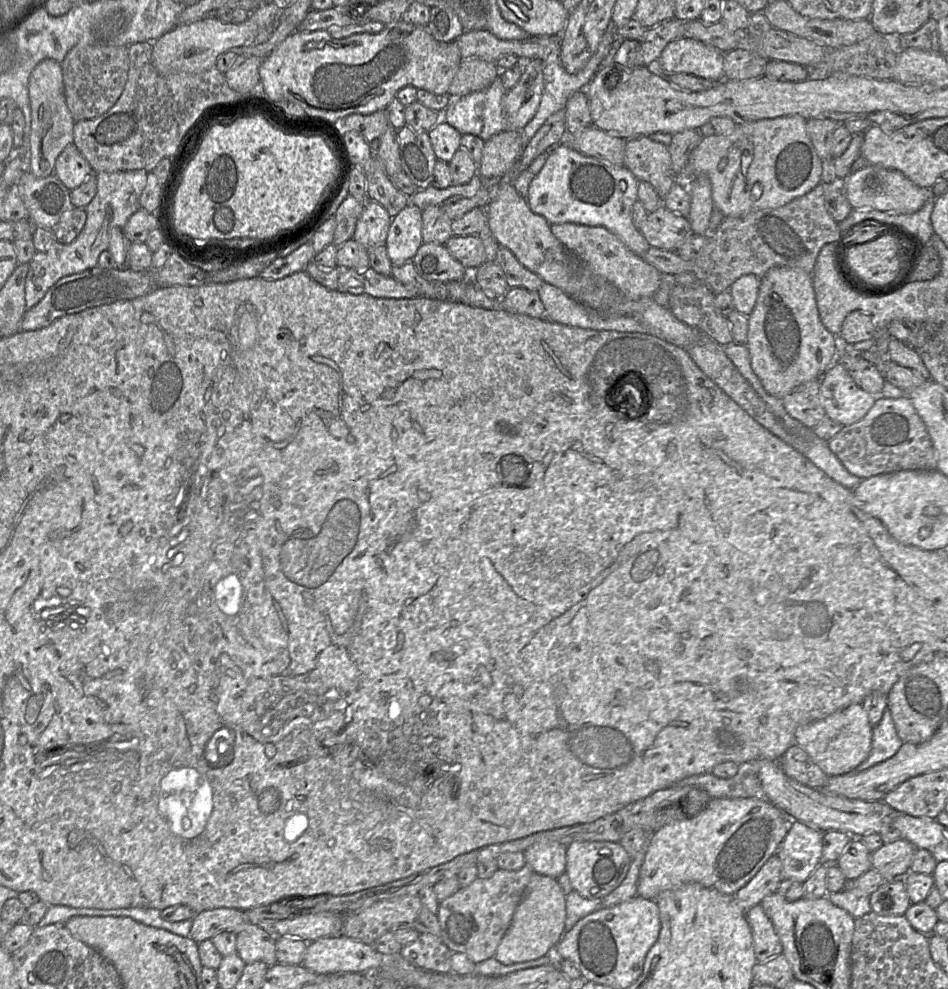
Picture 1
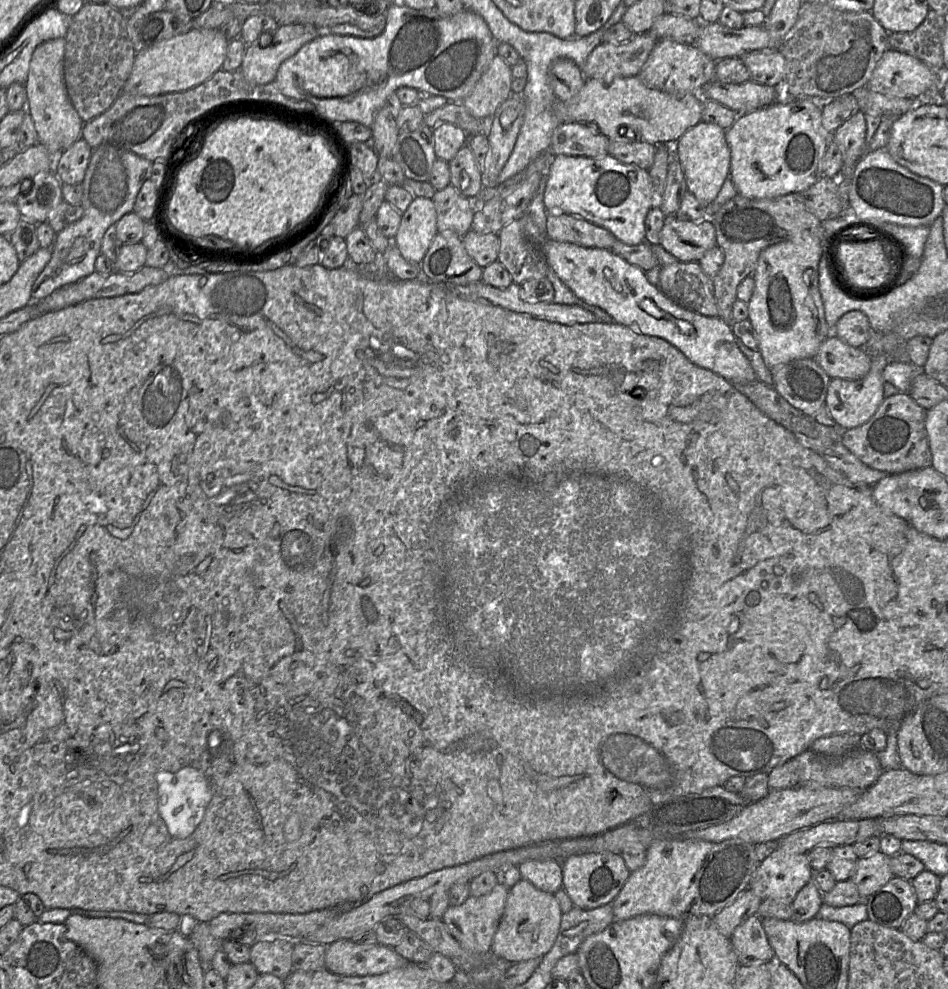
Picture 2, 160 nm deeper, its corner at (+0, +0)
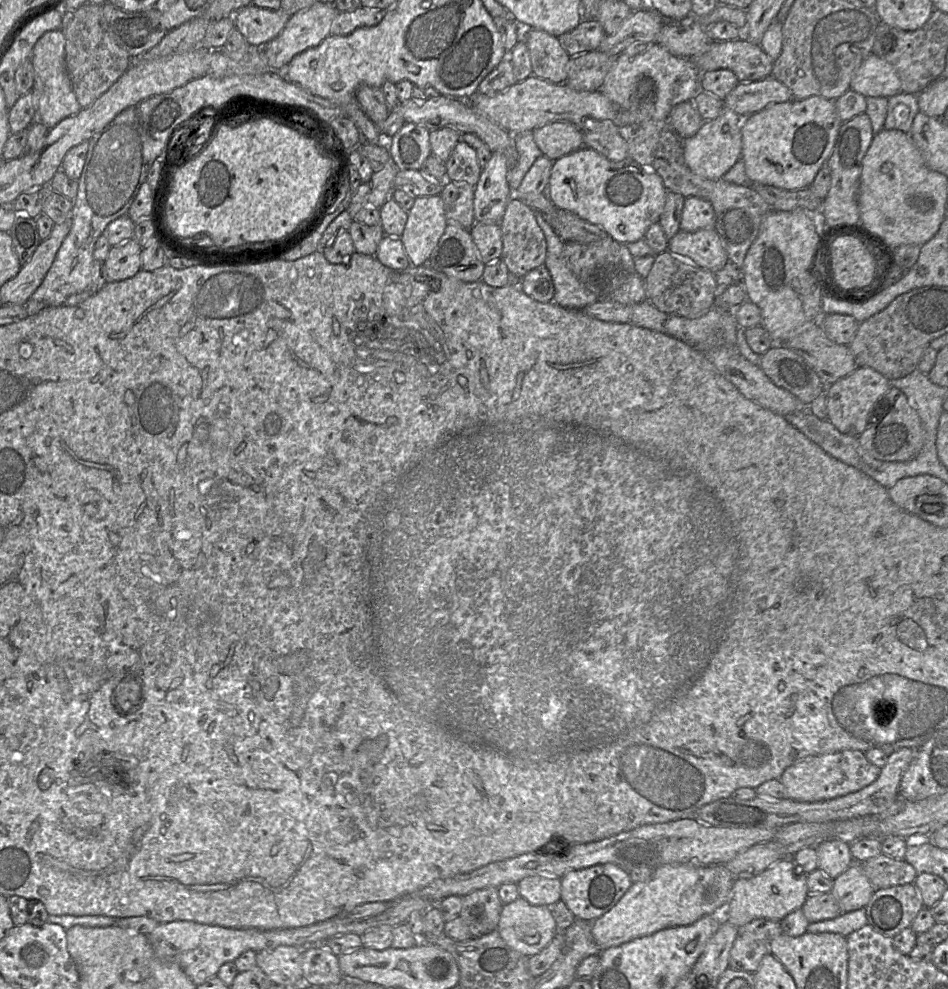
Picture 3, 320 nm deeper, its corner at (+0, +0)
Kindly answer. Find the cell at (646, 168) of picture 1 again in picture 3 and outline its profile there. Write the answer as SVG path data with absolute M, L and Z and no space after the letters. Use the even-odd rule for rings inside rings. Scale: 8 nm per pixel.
M584 120L581 125L584 147L591 148L611 161L627 159L627 134L612 121Z

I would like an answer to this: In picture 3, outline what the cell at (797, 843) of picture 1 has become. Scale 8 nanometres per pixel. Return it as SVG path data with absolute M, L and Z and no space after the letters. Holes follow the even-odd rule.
M783 858L751 877L735 879L724 919L740 927L754 919L781 921L790 912L800 909L809 896L807 875L798 872L790 858Z

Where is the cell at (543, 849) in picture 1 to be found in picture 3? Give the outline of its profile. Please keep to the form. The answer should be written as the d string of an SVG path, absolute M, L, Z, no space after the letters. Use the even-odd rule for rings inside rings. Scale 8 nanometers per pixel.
M533 875L520 880L519 895L532 905L551 907L561 899L561 878L556 876Z

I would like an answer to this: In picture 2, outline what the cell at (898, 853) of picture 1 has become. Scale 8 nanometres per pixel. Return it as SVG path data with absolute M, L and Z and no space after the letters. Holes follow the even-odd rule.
M881 851L858 859L851 880L857 886L861 900L867 899L894 877L889 859L890 856Z

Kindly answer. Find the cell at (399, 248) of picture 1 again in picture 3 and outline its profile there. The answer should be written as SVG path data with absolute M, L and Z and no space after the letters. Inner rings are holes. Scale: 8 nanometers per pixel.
M440 195L415 198L401 235L405 252L413 266L427 265L448 220Z

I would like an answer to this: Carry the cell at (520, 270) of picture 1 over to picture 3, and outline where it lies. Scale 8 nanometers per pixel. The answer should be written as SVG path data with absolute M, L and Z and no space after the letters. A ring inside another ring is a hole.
M513 196L499 225L502 233L501 260L504 261L511 275L522 278L529 271L544 264L547 255L547 242L537 223L535 211L523 200Z

